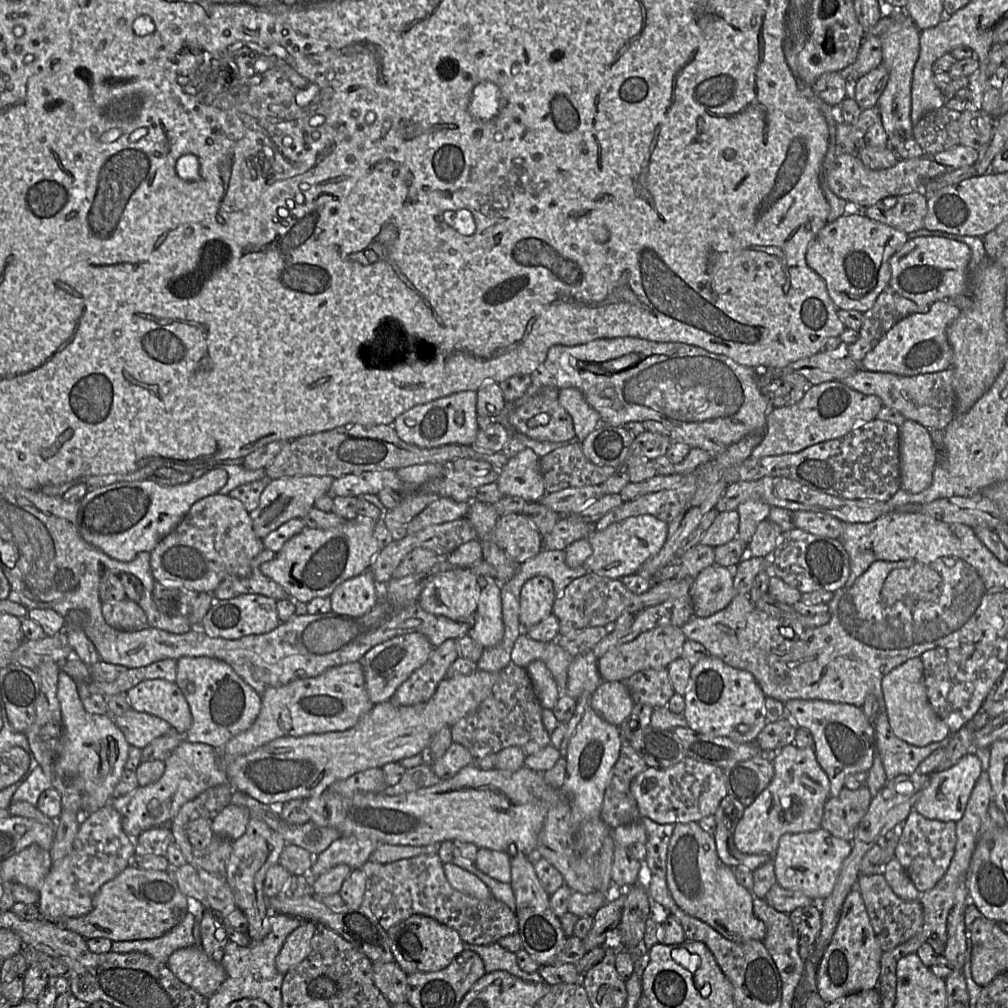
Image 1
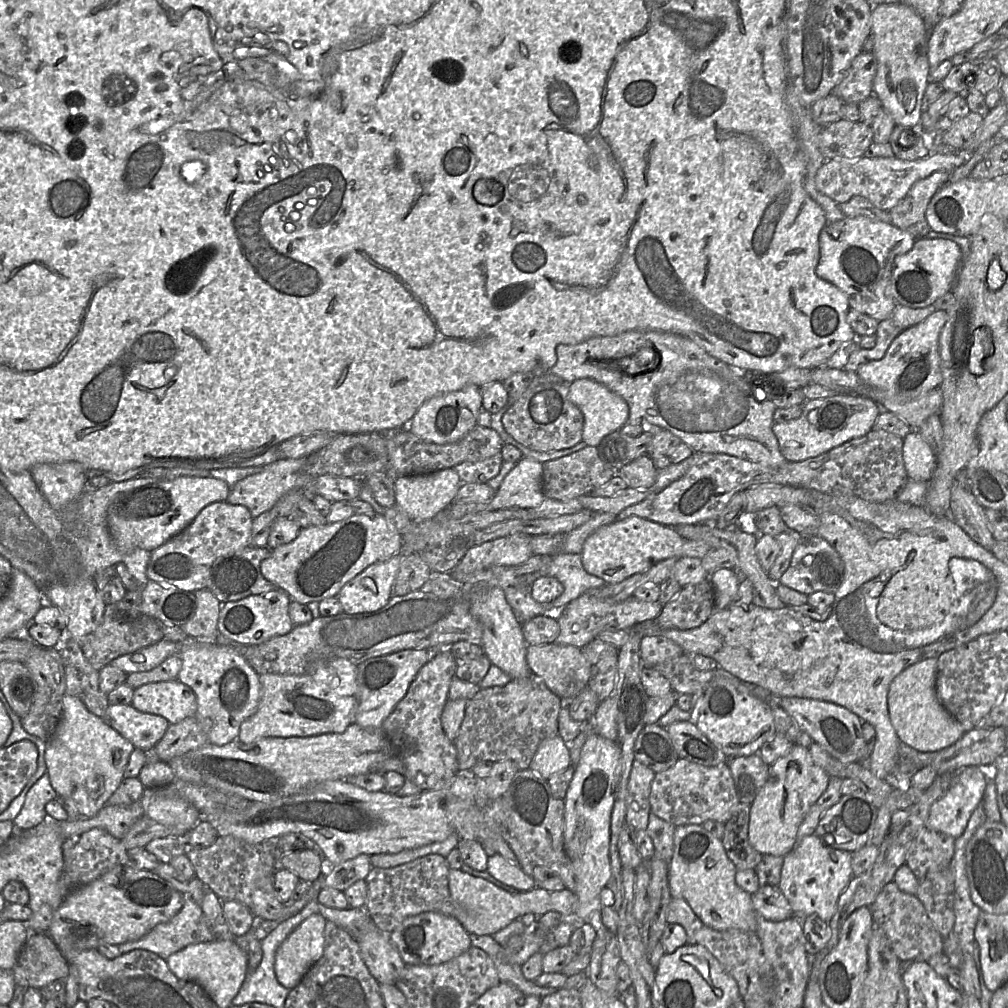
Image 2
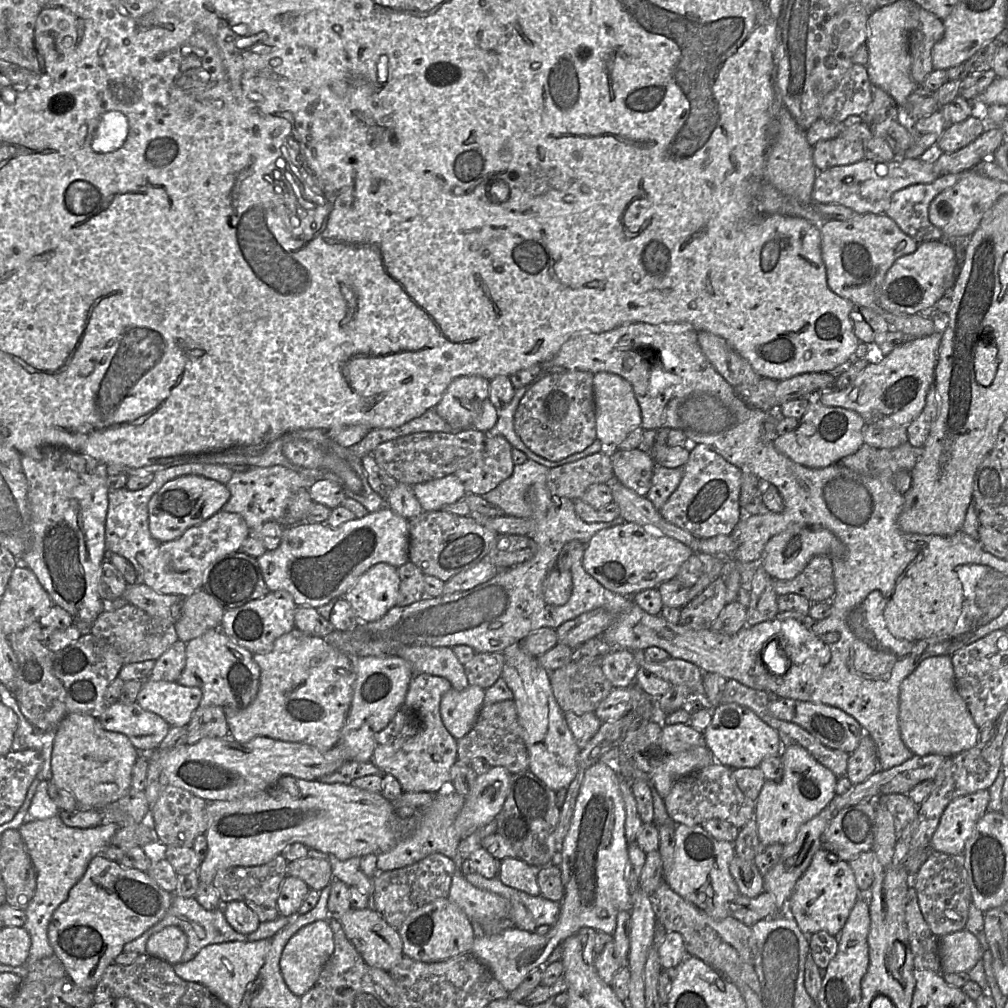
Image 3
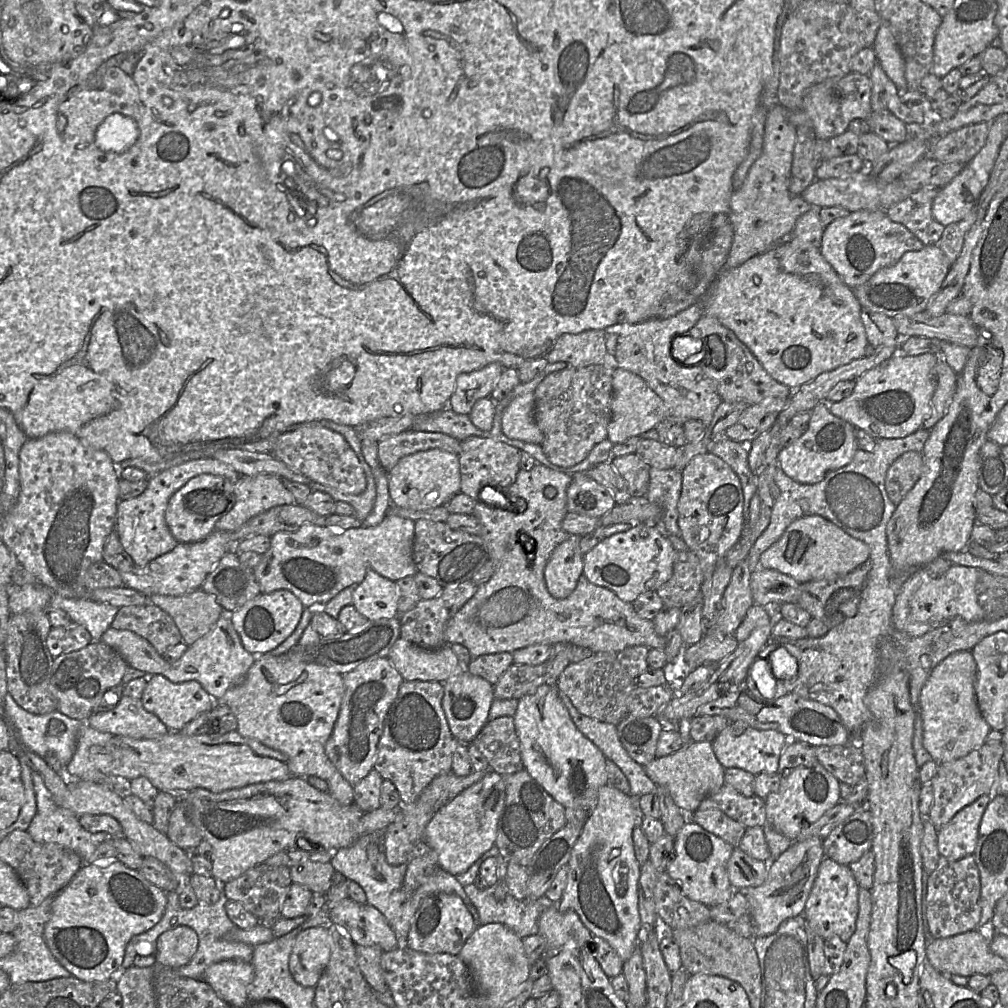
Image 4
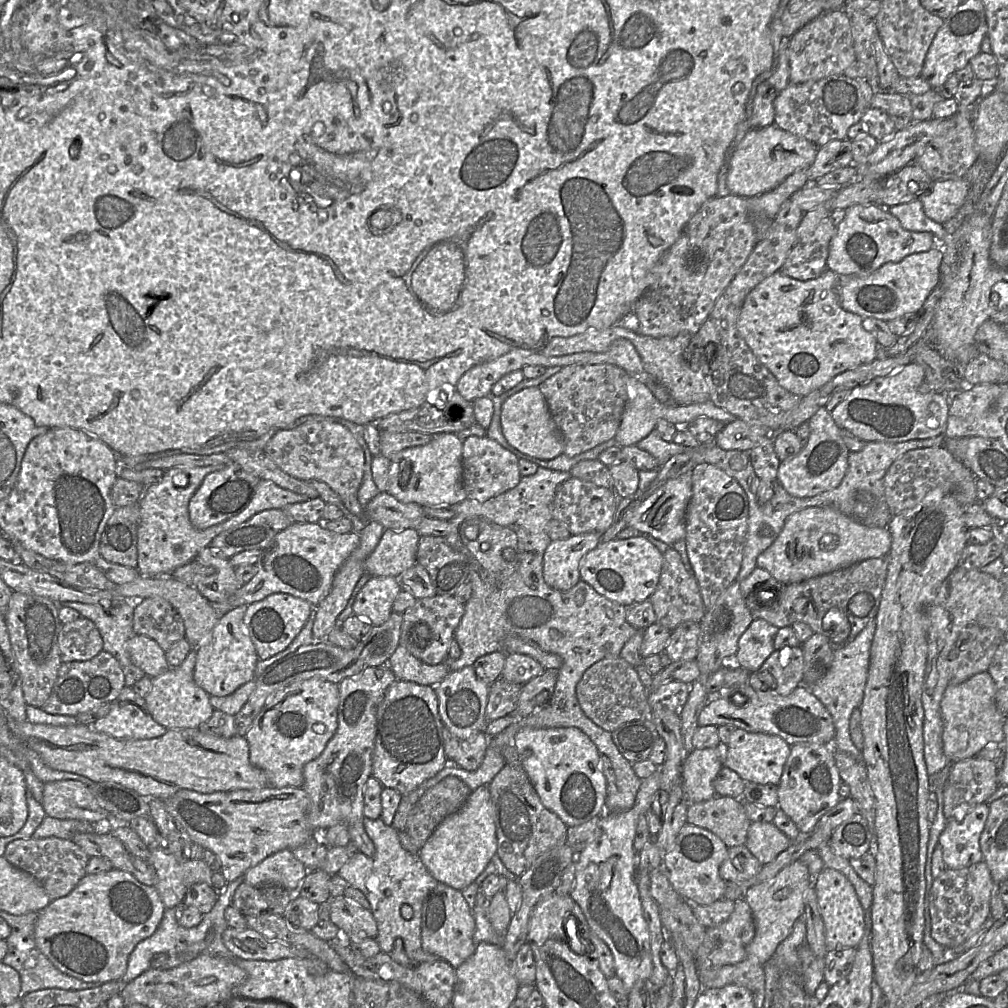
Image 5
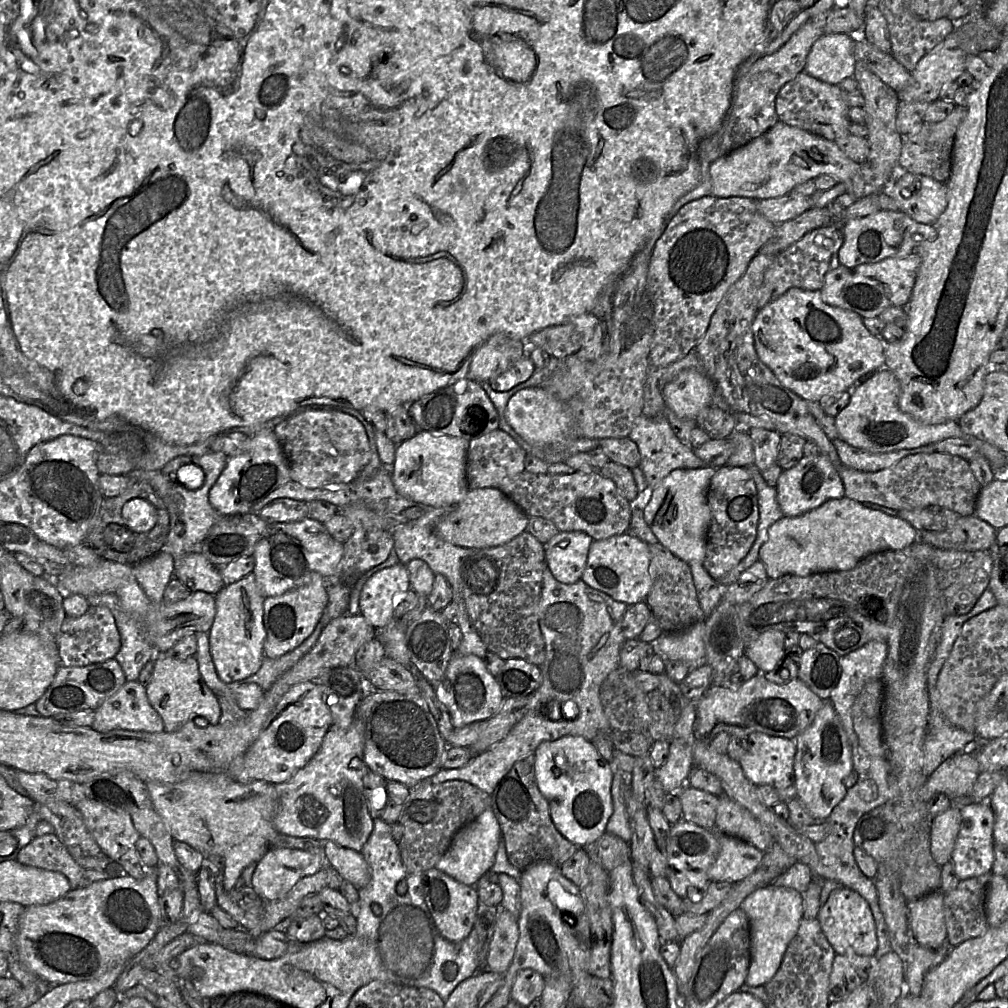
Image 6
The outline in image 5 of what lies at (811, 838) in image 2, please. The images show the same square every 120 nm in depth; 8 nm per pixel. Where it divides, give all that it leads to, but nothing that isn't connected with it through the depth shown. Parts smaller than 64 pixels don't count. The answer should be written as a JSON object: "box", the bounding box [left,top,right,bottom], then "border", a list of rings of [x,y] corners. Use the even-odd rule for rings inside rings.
{"box":[814,867,865,949],"border":[[[825,867],[814,877],[814,888],[824,923],[827,949],[856,948],[865,932],[865,919],[863,908],[852,884],[841,872]]]}

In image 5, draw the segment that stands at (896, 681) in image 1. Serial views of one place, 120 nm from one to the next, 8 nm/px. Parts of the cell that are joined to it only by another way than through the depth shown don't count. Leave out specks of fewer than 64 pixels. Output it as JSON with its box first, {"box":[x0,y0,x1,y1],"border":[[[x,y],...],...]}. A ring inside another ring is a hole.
{"box":[941,673,1005,763],"border":[[[978,673],[960,684],[950,684],[941,700],[943,751],[951,763],[977,755],[986,746],[1004,741],[1005,718],[996,706],[996,686],[991,675]]]}

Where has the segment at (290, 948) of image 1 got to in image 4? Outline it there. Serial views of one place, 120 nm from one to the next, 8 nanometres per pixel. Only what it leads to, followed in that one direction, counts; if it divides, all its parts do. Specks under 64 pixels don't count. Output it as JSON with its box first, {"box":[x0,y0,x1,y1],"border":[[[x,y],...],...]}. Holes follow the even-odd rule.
{"box":[289,926,331,987],"border":[[[320,926],[301,931],[295,938],[289,958],[289,971],[304,987],[315,987],[331,956],[328,928]]]}

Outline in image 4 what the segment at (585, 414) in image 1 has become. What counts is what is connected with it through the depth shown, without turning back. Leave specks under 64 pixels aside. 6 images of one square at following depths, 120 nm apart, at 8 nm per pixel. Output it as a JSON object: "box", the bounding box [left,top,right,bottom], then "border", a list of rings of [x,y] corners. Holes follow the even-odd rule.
{"box":[607,369,669,445],"border":[[[614,369],[612,388],[611,420],[607,428],[607,439],[614,445],[631,437],[641,437],[660,423],[668,421],[669,411],[663,400],[640,376],[628,370]]]}

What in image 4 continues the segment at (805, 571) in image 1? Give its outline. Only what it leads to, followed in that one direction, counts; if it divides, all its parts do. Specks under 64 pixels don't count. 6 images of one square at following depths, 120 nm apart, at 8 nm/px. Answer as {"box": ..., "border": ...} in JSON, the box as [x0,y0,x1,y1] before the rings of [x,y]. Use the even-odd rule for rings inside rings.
{"box":[750,568,801,605],"border":[[[758,568],[750,580],[753,602],[757,605],[796,602],[801,584],[792,577],[773,569]]]}

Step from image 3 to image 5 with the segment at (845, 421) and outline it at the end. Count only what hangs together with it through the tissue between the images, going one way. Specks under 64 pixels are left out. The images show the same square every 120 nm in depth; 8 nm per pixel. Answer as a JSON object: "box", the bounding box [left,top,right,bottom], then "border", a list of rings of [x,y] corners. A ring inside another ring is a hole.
{"box":[777,407,848,498],"border":[[[821,407],[809,419],[810,436],[805,446],[794,457],[780,462],[777,480],[783,488],[793,497],[807,498],[836,488],[842,481],[848,469],[848,453],[841,437],[841,428],[834,422],[831,413]]]}

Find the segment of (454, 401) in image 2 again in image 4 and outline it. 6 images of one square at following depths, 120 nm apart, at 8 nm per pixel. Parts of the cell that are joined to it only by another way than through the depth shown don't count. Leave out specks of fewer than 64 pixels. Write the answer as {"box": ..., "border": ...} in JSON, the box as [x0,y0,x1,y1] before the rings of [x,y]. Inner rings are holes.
{"box":[448,363,504,415],"border":[[[491,363],[479,370],[459,374],[448,408],[455,413],[469,415],[477,400],[491,395],[504,370],[500,363]]]}

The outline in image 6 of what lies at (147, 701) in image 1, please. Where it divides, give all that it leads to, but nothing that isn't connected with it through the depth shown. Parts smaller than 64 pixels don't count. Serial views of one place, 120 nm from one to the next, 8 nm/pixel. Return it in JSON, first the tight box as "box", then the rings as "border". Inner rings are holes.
{"box":[146,654,219,731],"border":[[[156,654],[152,680],[146,691],[149,703],[163,721],[164,731],[175,731],[189,721],[194,721],[199,727],[219,723],[219,699],[202,679],[196,655],[176,660]]]}

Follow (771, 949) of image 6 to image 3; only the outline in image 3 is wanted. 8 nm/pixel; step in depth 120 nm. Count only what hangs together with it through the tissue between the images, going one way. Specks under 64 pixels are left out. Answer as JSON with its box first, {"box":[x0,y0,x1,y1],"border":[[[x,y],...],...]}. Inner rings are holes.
{"box":[764,805,834,917],"border":[[[828,805],[819,814],[804,823],[799,828],[796,838],[788,845],[784,845],[783,853],[778,863],[764,876],[764,891],[772,893],[776,898],[776,905],[780,911],[777,917],[789,916],[784,914],[786,909],[789,908],[789,899],[795,884],[809,867],[813,855],[822,848],[821,835],[833,815],[834,813]]]}

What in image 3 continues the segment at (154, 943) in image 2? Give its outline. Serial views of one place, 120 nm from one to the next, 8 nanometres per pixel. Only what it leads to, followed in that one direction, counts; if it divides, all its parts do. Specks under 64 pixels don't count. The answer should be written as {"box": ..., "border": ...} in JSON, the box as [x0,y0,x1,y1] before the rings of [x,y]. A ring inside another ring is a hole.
{"box":[123,893,248,962],"border":[[[174,893],[172,894],[173,897],[171,906],[164,917],[156,924],[151,926],[148,930],[143,932],[139,937],[126,943],[123,951],[137,952],[139,954],[146,953],[146,944],[149,937],[161,929],[172,925],[182,929],[187,936],[187,947],[181,957],[181,962],[190,961],[199,953],[201,949],[208,945],[231,941],[248,941],[247,935],[237,932],[228,923],[222,910],[222,906],[215,910],[206,910],[198,903],[195,897],[184,898]]]}

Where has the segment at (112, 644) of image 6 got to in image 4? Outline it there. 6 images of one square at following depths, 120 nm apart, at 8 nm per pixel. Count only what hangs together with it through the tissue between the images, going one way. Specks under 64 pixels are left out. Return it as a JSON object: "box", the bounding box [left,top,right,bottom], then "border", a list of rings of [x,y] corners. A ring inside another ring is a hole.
{"box":[46,621,92,658],"border":[[[72,621],[65,626],[52,627],[46,639],[49,652],[54,658],[80,650],[91,642],[92,637],[89,631]]]}

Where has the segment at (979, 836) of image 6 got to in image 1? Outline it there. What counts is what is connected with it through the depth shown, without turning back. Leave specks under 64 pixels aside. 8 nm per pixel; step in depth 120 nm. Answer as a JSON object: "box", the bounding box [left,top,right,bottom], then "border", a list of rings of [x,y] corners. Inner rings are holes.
{"box":[913,753,981,823],"border":[[[972,753],[964,755],[957,764],[949,769],[935,771],[929,775],[913,810],[928,819],[957,823],[964,815],[967,803],[981,772],[980,760]]]}

